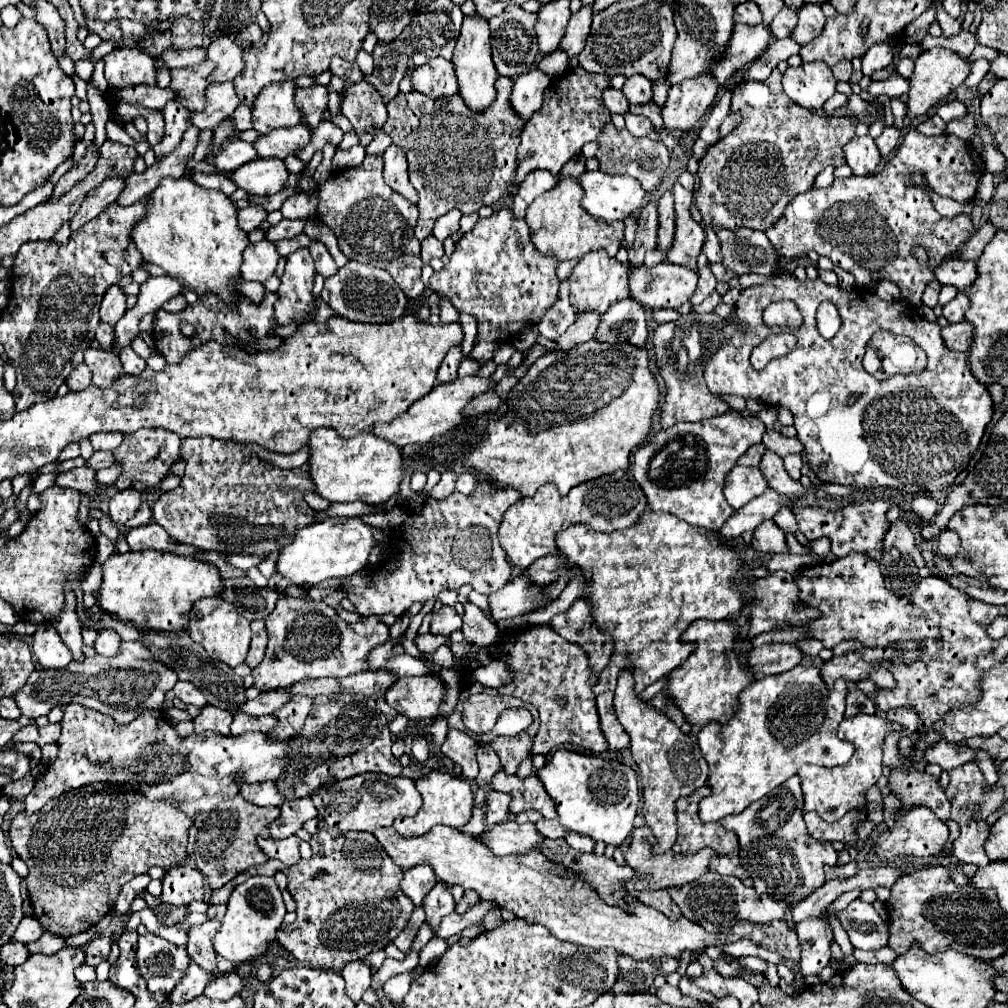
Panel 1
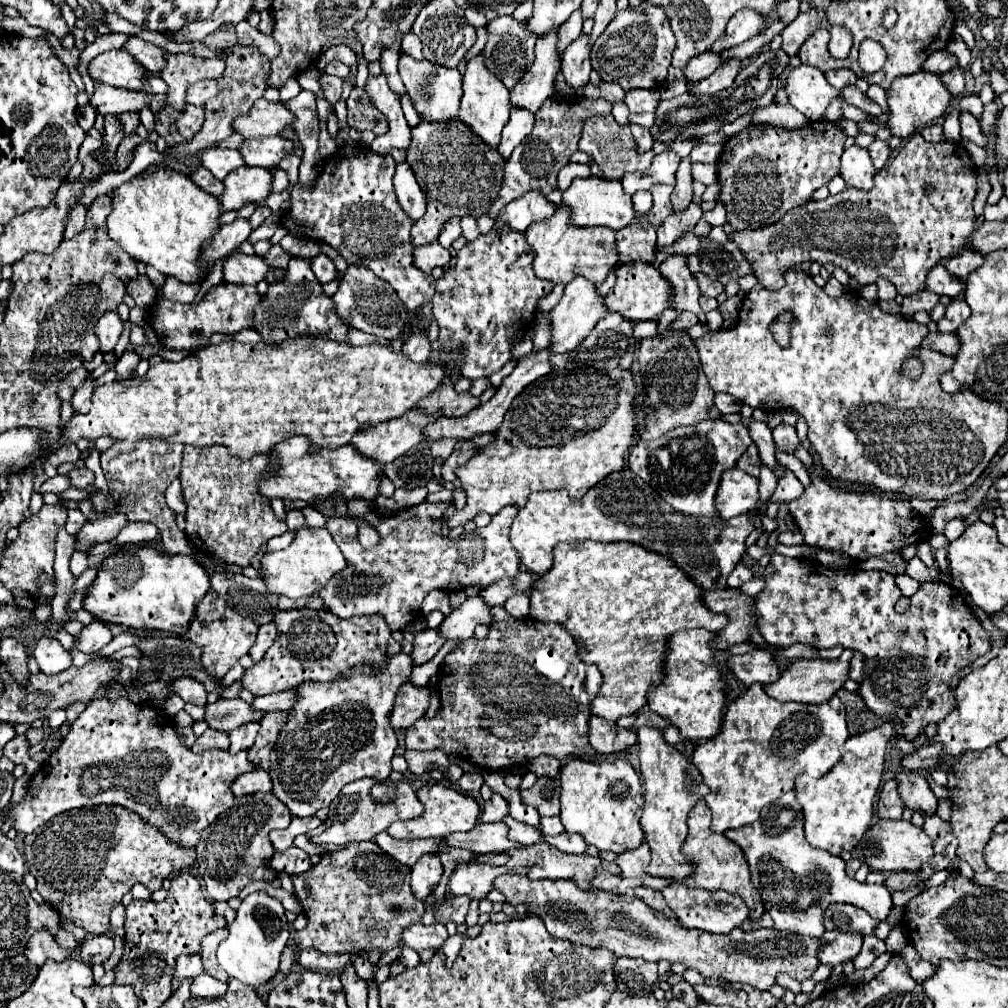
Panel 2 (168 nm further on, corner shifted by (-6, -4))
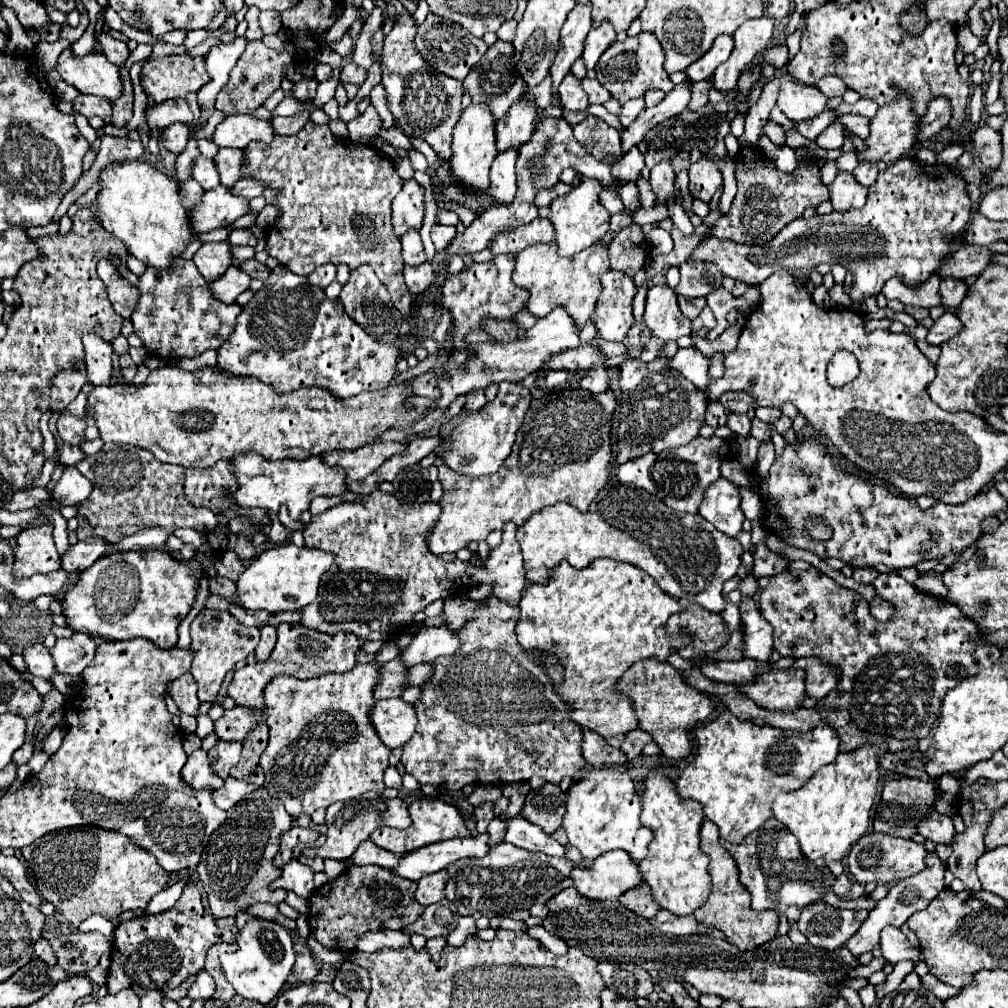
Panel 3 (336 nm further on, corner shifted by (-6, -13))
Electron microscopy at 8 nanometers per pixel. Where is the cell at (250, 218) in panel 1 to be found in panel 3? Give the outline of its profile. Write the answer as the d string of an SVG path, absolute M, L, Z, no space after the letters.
M219 241L219 243L203 243L201 249L195 253L193 263L197 265L199 273L203 279L209 283L219 279L227 267L233 265L233 245L229 241Z

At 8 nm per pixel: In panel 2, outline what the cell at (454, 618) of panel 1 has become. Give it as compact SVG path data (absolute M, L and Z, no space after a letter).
M439 628L435 630L421 630L415 640L413 640L413 650L411 650L411 660L415 666L429 662L437 650L443 646L443 640L439 640Z

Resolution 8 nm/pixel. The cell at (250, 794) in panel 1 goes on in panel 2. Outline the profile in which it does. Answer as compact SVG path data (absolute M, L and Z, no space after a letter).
M255 768L237 776L231 784L231 792L235 796L245 796L253 792L271 792L271 778L263 768Z

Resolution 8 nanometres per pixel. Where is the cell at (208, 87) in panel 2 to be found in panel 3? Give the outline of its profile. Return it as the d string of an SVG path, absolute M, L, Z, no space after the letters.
M175 99L175 101L165 101L155 107L149 107L147 115L147 125L151 129L165 129L167 125L173 123L193 123L193 111L187 103L187 99Z

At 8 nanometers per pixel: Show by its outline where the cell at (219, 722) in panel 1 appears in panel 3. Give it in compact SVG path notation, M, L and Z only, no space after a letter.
M205 749L193 751L181 773L183 773L183 779L195 789L203 789L203 787L219 789L219 785L223 785L223 779L211 769L211 761Z

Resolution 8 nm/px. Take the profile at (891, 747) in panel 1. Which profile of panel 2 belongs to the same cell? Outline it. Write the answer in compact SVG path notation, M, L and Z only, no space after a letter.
M903 772L895 776L899 780L899 794L911 812L933 816L937 812L937 798L931 792L927 780L919 772Z

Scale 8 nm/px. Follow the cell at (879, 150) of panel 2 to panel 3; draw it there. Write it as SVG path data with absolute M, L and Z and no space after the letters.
M863 161L863 163L859 163L857 167L855 167L855 171L853 173L857 173L857 179L859 179L859 183L863 183L863 185L871 185L875 179L877 179L877 163L871 163L871 161Z

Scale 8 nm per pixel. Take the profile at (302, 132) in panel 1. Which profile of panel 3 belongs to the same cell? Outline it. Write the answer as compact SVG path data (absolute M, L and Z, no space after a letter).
M219 149L215 163L221 173L221 183L225 187L233 187L243 175L243 149Z

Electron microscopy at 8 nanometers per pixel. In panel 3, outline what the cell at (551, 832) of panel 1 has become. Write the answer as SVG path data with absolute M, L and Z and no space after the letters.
M497 817L497 819L493 819L493 821L489 823L489 829L487 829L487 833L489 833L489 845L491 845L491 847L493 847L495 843L499 845L499 843L503 841L505 833L507 833L505 821L501 821L499 817Z

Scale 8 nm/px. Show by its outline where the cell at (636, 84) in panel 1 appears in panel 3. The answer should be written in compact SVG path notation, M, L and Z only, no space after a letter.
M631 99L621 107L619 113L619 121L623 127L631 125L631 121L635 121L635 117L639 117L639 113L645 109L645 101L643 99Z

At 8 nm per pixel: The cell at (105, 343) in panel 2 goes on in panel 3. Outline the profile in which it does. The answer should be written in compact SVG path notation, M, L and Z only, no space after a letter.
M87 333L83 337L85 345L85 365L87 365L87 381L93 385L109 385L111 379L111 355L113 347L109 341L103 341L97 333Z

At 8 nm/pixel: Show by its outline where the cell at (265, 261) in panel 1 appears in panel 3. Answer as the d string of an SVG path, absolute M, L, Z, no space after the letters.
M229 267L225 271L223 277L219 277L217 281L209 283L213 297L217 297L223 303L233 303L243 291L249 289L251 285L251 275L243 273L239 267Z

